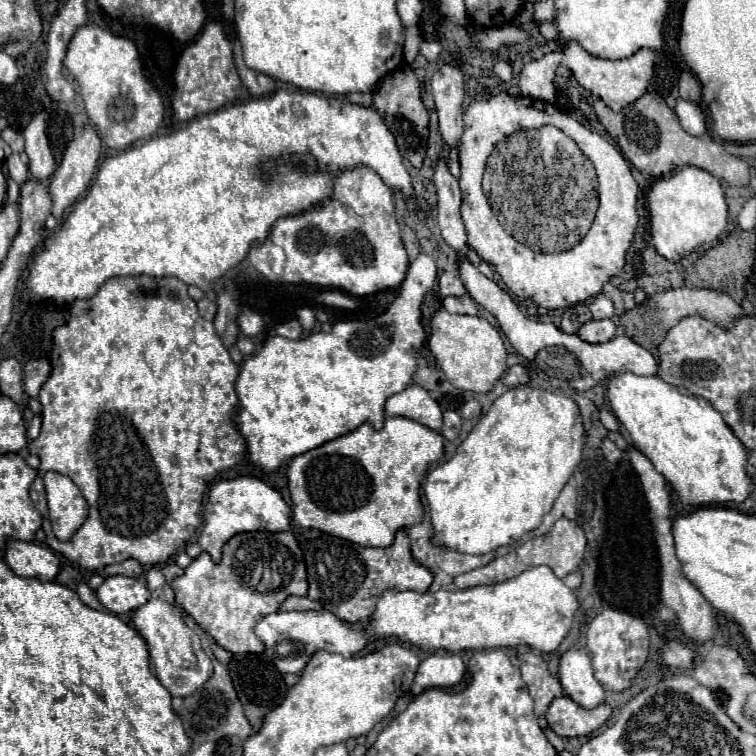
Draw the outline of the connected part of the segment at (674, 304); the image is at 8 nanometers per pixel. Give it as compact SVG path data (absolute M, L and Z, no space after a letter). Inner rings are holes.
M671 287L671 289L665 289L653 297L649 297L649 305L639 303L635 309L627 311L623 317L621 317L621 325L625 329L625 335L629 339L633 339L635 343L639 343L641 347L647 347L647 349L655 349L661 345L665 333L677 325L683 317L687 315L701 315L717 325L723 325L723 327L729 327L731 321L739 315L743 315L743 309L741 305L727 293L723 291L715 291L715 289L697 289L697 287Z

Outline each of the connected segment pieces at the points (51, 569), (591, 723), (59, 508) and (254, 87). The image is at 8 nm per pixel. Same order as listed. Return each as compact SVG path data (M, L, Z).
M25 541L7 543L5 563L15 571L15 575L43 579L43 583L55 581L61 569L59 557L49 547L41 547Z
M563 695L551 701L545 717L559 737L583 737L599 729L611 717L611 707L603 703L599 707L585 709Z
M47 471L43 479L53 533L57 535L59 541L67 541L85 521L87 503L77 485L69 477L55 471Z
M235 39L233 41L233 59L235 59L235 67L239 71L239 77L243 81L243 85L249 89L249 93L253 97L263 97L263 95L271 95L275 91L275 81L269 75L257 73L253 69L249 69L243 63L243 51L241 51L241 43Z

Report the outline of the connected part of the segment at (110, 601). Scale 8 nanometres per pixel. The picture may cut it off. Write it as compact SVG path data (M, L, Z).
M123 575L107 577L95 595L109 611L117 615L123 615L141 607L151 597L145 581L123 577Z

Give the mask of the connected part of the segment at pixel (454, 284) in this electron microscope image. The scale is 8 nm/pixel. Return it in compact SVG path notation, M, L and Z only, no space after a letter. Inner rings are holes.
M443 273L441 277L439 277L439 295L441 297L449 297L449 295L455 295L455 297L461 297L461 295L465 295L467 291L465 291L465 287L463 287L463 283L461 283L461 279L457 277L457 275L453 275L453 273Z

